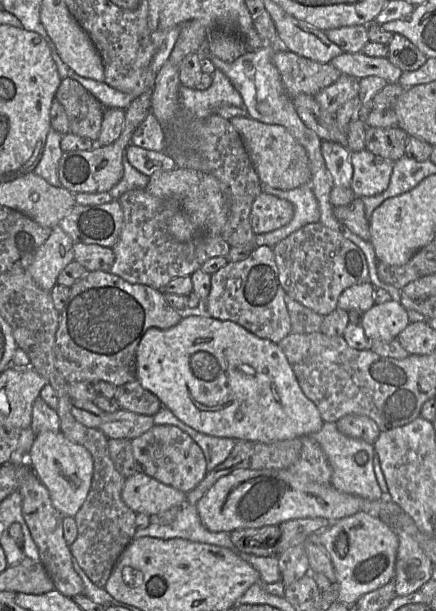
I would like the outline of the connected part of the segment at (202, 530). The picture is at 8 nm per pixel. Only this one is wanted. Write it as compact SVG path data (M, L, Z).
M187 501L181 505L173 522L167 525L150 524L147 528L137 530L134 538L155 537L158 539L183 538L194 542L226 547L237 555L239 550L231 541L230 532L213 532L202 523L197 505Z

